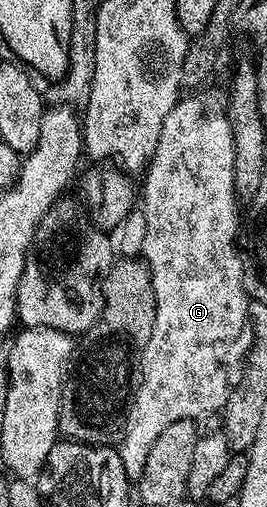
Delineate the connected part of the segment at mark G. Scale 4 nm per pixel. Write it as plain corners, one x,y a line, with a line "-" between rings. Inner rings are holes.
184,96
176,103
176,107
166,116
162,124
162,136
158,136
158,144
151,158
148,160
144,178
144,190
142,186
142,209
146,216
146,240
142,251
143,261
147,262
152,273
152,283
154,284
154,304
156,305
156,315
154,316
154,332
150,332
150,344
146,344
146,352
142,356
140,365
140,383
136,389
136,395
132,398
132,407
128,413
128,423
124,429
122,440
118,444
122,464
126,468
126,476
129,480
139,480
146,466
146,456
150,456
150,448
170,424
178,424
178,420
200,420
203,414
212,414
223,411
228,391
230,389
230,378
228,382
228,370
224,367
224,361
228,358
228,349
240,338
240,333
245,333
248,317
248,303
250,301
246,291
244,291
244,260
241,247
236,246
236,233
240,230
240,206
236,185
234,184
234,132
228,122
227,113
215,110
212,106
207,106
196,96

